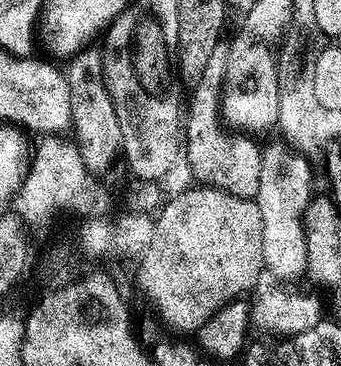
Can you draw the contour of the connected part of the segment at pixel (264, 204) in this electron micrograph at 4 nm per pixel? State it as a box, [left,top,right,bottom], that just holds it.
[255,144,313,283]

